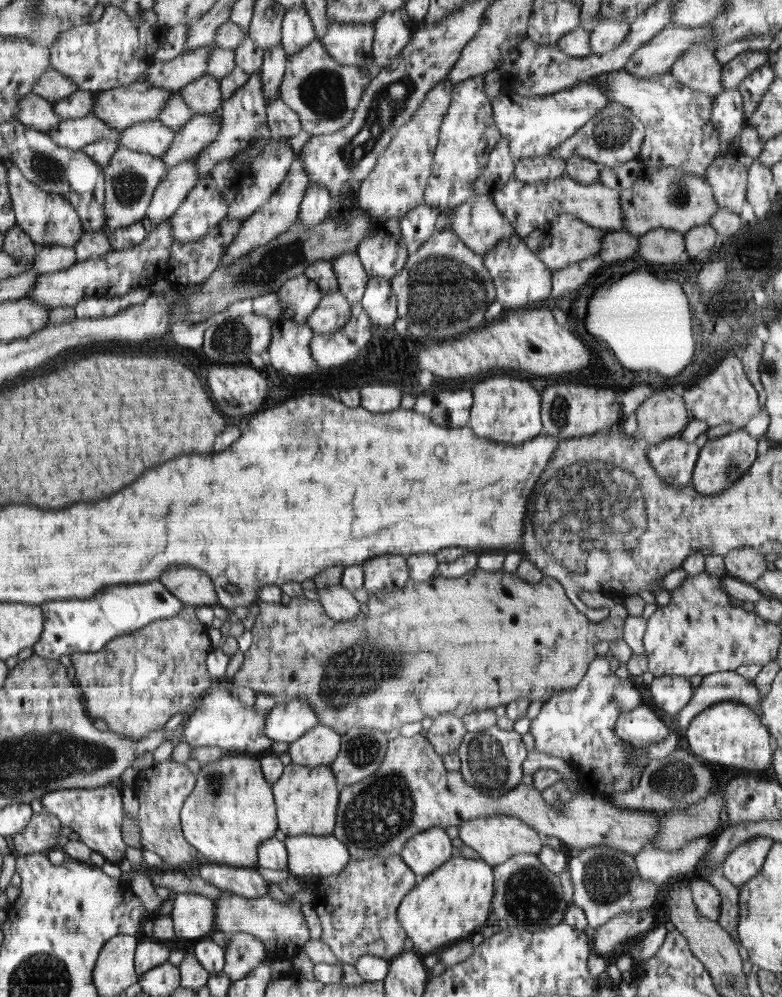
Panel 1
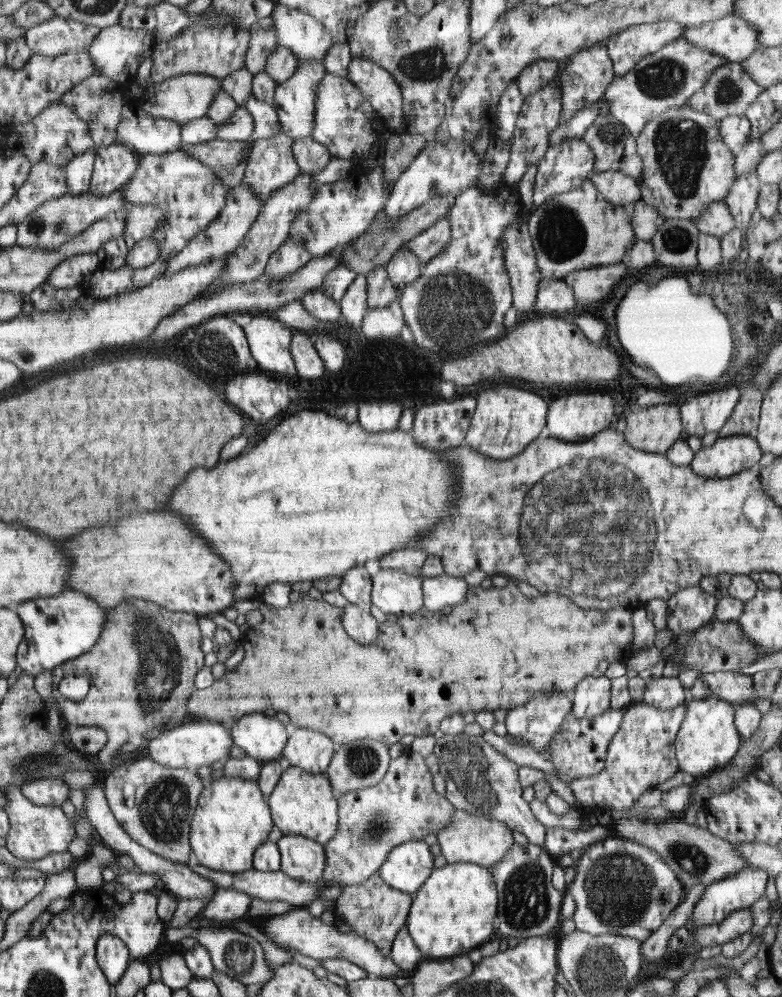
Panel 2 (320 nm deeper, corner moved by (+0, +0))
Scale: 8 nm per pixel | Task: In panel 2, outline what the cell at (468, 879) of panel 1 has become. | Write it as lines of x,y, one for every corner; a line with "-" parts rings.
448,863
444,867
434,869
416,894
416,898
411,902
406,930
427,959
444,959
468,953
464,948
472,950
488,942
488,936
492,936
493,922
498,913
498,896
489,868
473,863

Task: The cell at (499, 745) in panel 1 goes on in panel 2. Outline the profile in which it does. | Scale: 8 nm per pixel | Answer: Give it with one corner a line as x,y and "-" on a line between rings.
464,734
444,735
436,741
433,753
440,758
440,774
445,778
445,797
456,809
465,810
473,815
488,819
497,819
512,831
517,830
528,838
528,843
544,847
544,825
534,817
528,802
522,799
522,787
518,782
518,768
513,761
492,747
480,737
466,736

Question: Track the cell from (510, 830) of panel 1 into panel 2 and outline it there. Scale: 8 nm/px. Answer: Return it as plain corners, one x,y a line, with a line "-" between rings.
454,809
450,824
442,827
436,836
437,844
440,845
440,851
447,863
473,863
486,868
490,868
502,860
515,844
511,828
504,823
460,809

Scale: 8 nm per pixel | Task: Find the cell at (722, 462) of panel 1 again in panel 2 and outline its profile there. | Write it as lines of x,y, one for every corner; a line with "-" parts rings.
746,435
728,436
719,438
710,447
703,447
701,450
698,450
689,466
694,471
694,474
697,474
699,477
726,478
746,469
751,470
755,464
758,464
762,454
755,438

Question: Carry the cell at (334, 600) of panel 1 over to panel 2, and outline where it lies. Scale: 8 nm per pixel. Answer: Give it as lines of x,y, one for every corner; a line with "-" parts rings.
349,602
342,609
341,623
350,638
366,646
377,641
380,623
376,621
368,607

